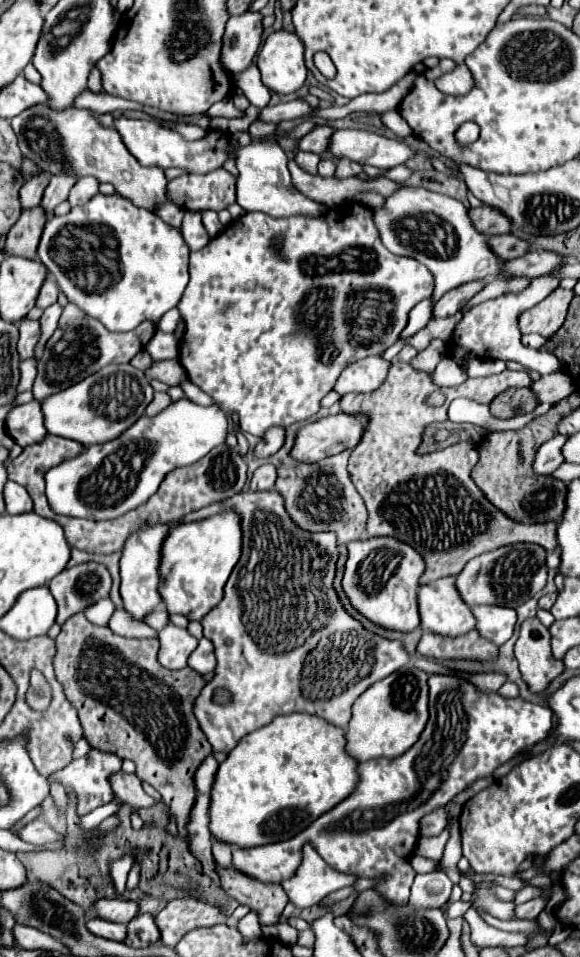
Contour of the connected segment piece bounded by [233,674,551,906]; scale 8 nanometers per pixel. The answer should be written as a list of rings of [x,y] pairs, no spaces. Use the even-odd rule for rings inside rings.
[[[429,676],[429,722],[425,730],[421,732],[421,738],[399,758],[377,758],[369,760],[357,766],[359,782],[355,786],[355,792],[349,794],[341,804],[333,806],[333,810],[321,814],[315,822],[311,822],[303,832],[299,832],[295,838],[265,844],[257,848],[233,848],[233,868],[241,870],[241,874],[249,874],[249,878],[257,878],[259,882],[283,882],[293,878],[297,872],[297,866],[303,858],[303,846],[305,842],[313,842],[313,848],[317,854],[335,870],[353,874],[357,878],[373,878],[381,880],[373,886],[375,892],[379,892],[389,904],[403,906],[409,898],[409,888],[415,878],[415,870],[411,866],[411,854],[415,850],[417,838],[419,838],[419,820],[429,810],[449,804],[455,794],[459,794],[463,788],[467,788],[471,782],[475,782],[481,776],[489,776],[511,760],[517,752],[531,746],[533,742],[547,736],[551,728],[551,712],[541,706],[527,702],[523,698],[503,698],[497,692],[491,694],[479,694],[475,686],[471,686],[465,680],[459,680],[455,676]]]

